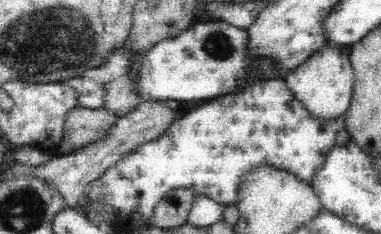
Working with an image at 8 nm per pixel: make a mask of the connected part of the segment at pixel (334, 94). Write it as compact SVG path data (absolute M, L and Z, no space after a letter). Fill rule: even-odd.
M327 44L317 49L303 64L299 64L287 78L285 84L293 91L295 99L305 105L313 115L325 120L333 120L348 111L355 82L348 49L339 49L335 44Z

